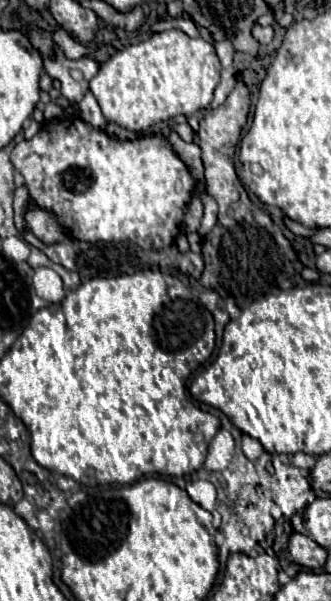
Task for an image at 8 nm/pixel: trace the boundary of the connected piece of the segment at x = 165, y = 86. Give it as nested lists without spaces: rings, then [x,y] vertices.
[[[171,28],[159,34],[153,34],[149,40],[133,44],[111,56],[101,68],[99,74],[89,82],[89,90],[97,98],[103,116],[107,122],[115,122],[117,126],[129,130],[129,132],[143,132],[159,122],[165,122],[169,118],[175,118],[179,114],[191,116],[203,108],[209,106],[213,100],[213,92],[219,84],[219,72],[221,64],[215,54],[215,48],[211,42],[203,38],[189,38],[185,32]]]

